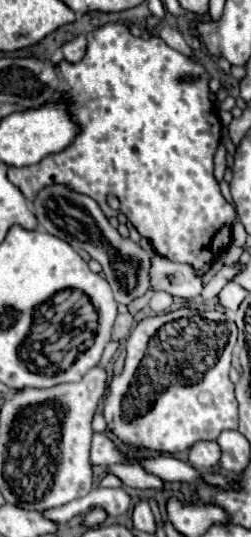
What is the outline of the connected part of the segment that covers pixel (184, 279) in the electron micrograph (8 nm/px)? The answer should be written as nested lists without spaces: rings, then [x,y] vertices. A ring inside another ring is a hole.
[[[163,256],[153,258],[153,288],[169,290],[175,298],[193,300],[203,290],[203,276],[189,264],[177,264]]]

